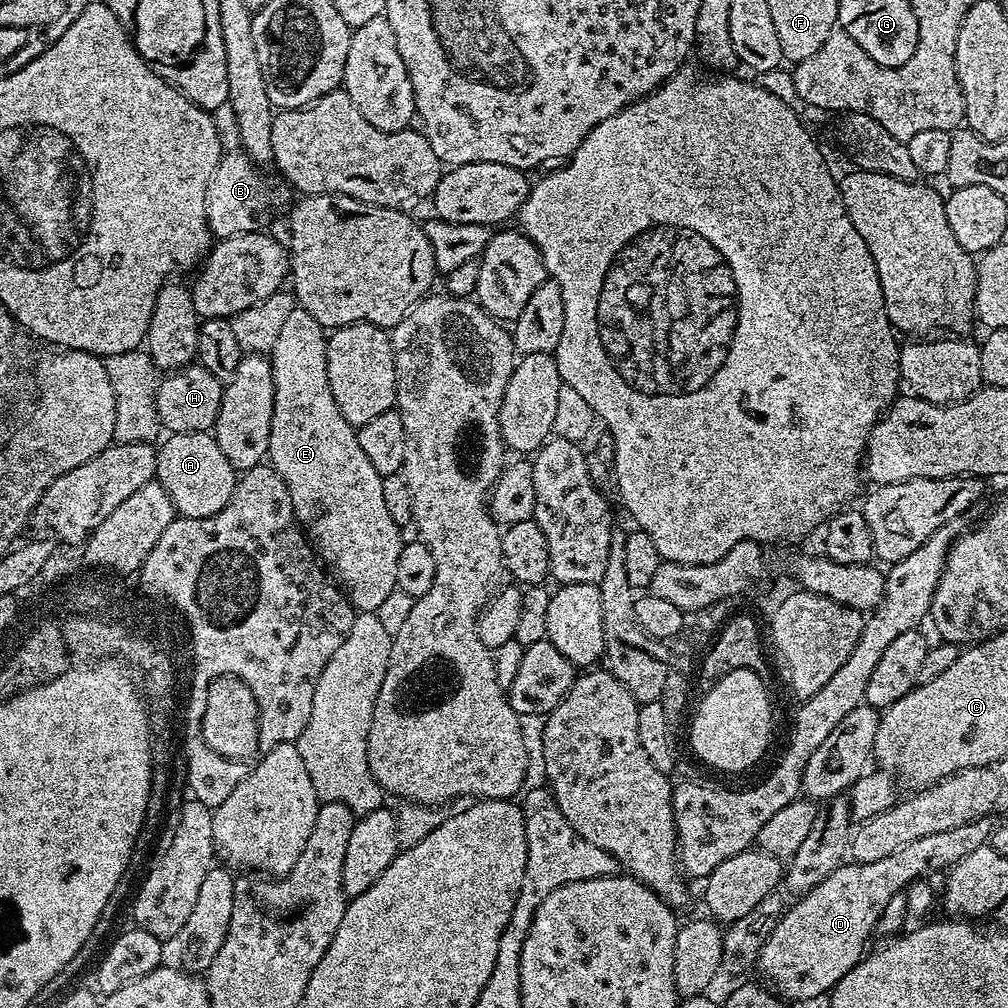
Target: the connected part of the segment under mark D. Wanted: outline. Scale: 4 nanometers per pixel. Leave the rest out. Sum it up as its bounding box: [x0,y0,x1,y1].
[756,816,998,1002]

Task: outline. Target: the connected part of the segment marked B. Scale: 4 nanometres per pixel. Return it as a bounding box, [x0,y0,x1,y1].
[206,150,294,241]

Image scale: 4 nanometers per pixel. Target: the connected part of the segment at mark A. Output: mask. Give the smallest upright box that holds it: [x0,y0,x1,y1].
[155,432,238,518]

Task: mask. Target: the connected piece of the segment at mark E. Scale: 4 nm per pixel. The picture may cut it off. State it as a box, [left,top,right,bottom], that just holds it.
[267,306,402,614]

